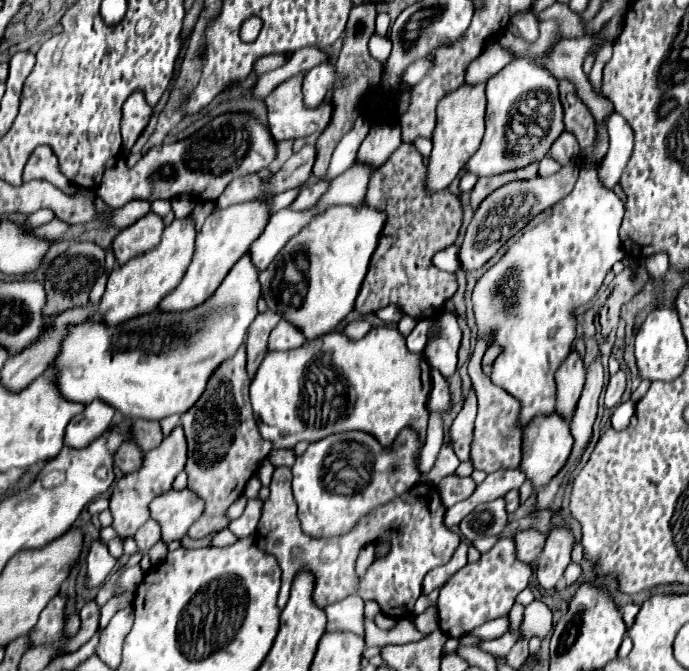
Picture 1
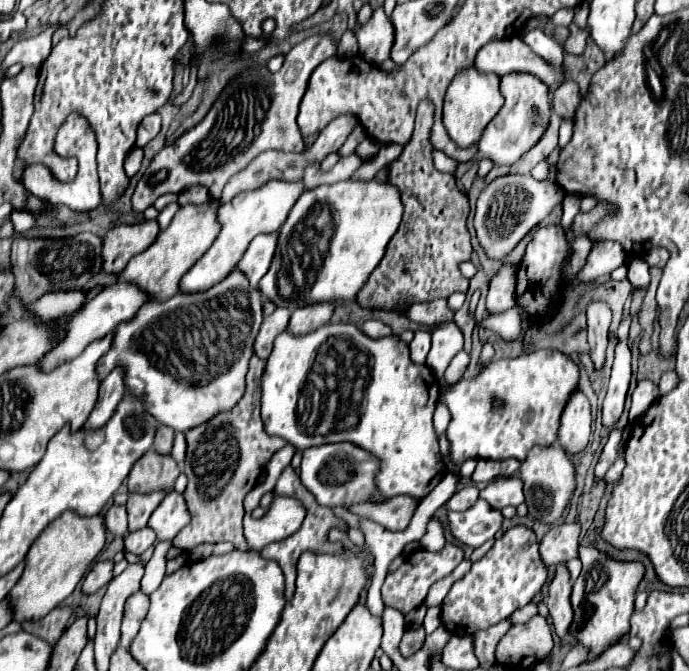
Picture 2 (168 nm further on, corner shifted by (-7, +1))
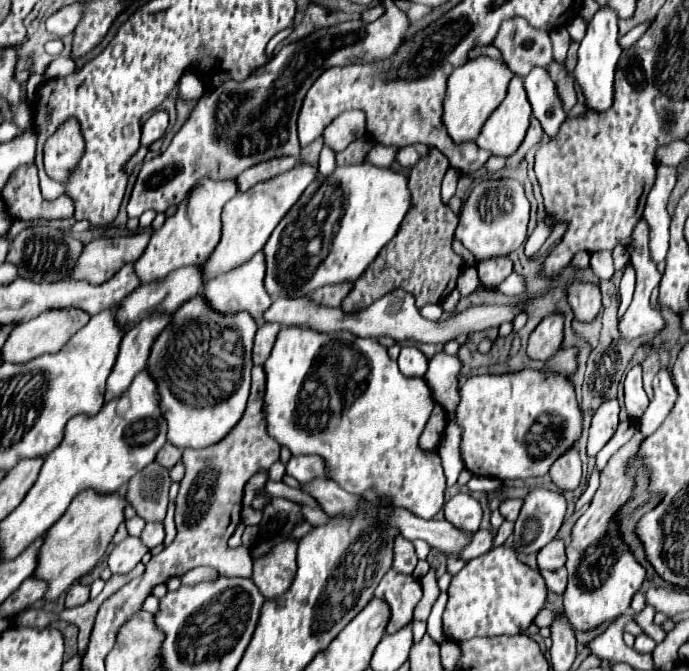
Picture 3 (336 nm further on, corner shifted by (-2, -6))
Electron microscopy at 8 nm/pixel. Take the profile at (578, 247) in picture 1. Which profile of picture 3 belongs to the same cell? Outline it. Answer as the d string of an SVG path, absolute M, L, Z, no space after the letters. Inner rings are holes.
M538 370L516 374L470 376L460 386L460 404L454 412L462 428L462 460L474 476L526 480L546 476L550 466L578 442L582 412L572 382Z

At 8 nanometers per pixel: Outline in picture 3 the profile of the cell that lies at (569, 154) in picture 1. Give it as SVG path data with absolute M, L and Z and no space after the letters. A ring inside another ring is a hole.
M534 68L524 78L524 88L528 94L528 102L532 106L532 116L540 122L544 134L554 138L562 122L566 120L566 112L562 108L556 84L550 80L544 68Z

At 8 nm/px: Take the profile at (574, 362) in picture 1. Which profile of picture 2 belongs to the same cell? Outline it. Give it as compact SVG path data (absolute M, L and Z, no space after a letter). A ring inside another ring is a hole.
M575 389L561 415L559 443L569 455L579 453L591 435L591 405L583 391Z

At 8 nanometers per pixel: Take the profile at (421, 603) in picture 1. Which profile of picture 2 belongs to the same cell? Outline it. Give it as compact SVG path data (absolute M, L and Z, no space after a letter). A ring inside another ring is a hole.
M429 607L427 615L425 615L425 621L423 621L423 627L425 627L427 635L431 635L439 625L441 625L441 607Z

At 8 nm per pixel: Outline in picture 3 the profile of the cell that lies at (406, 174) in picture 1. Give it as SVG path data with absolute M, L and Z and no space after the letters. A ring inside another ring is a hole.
M430 148L428 156L424 156L410 172L410 192L412 192L412 208L406 214L398 234L384 248L384 252L368 266L354 282L352 292L342 302L344 312L358 312L374 304L384 294L402 288L416 298L416 306L422 308L426 304L442 304L442 300L456 288L456 278L462 272L464 260L452 250L454 230L458 226L458 216L440 200L440 184L450 168L450 162L436 148Z

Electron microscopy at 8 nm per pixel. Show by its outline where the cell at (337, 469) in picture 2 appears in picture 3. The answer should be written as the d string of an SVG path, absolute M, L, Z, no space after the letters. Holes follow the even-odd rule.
M292 456L286 464L286 474L298 482L310 482L312 478L326 478L324 462L318 456Z

